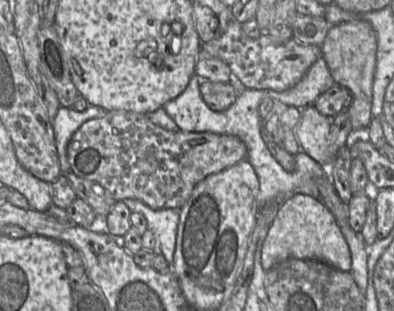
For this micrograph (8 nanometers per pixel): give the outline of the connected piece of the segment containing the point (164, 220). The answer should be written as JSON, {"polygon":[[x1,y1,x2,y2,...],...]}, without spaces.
{"polygon":[[124,199,123,202,131,212,139,212,147,220,148,229,151,230,159,242,157,253,163,254,170,267,174,260,180,209,152,209,137,199]]}

